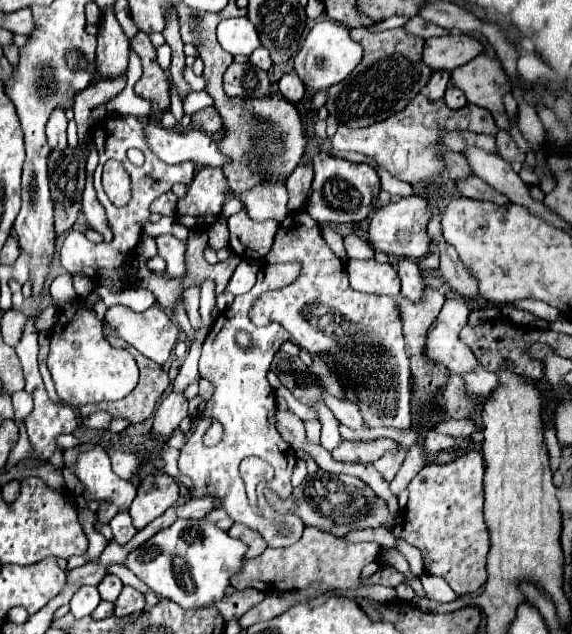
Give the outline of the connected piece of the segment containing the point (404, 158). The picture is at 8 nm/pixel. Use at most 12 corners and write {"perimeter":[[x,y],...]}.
{"perimeter":[[419,93],[365,129],[339,127],[337,151],[373,157],[405,183],[439,181],[441,129],[495,135],[477,105]]}

